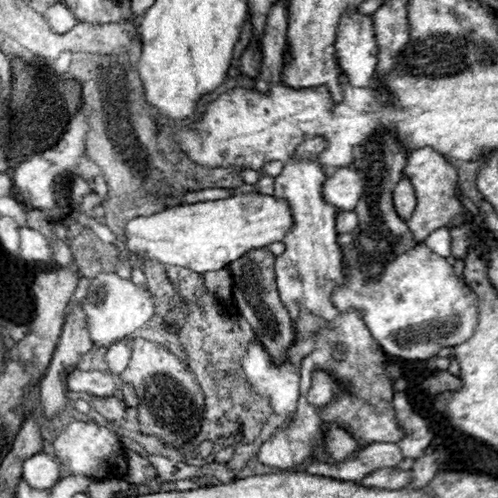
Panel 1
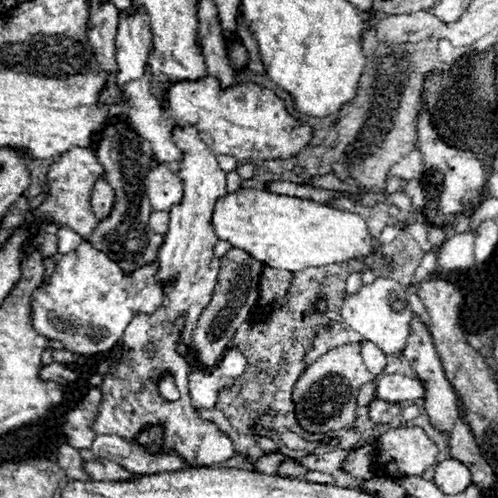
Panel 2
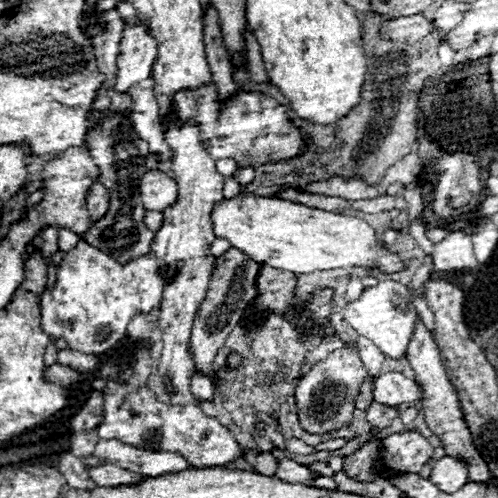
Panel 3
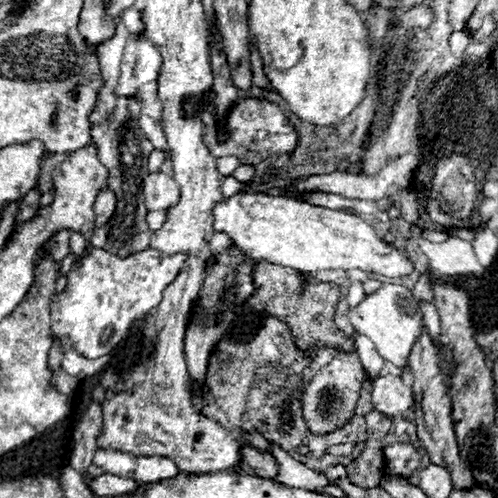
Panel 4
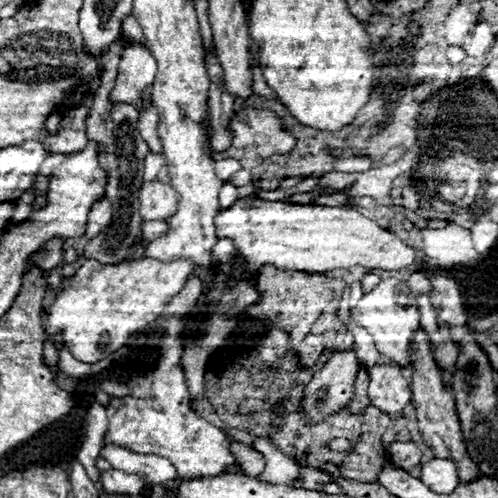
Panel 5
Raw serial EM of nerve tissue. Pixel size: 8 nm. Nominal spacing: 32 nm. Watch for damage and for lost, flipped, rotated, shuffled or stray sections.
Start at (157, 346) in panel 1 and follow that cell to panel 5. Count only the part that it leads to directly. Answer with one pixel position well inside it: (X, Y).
(333, 386)

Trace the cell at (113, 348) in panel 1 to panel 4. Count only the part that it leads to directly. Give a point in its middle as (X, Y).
(371, 359)

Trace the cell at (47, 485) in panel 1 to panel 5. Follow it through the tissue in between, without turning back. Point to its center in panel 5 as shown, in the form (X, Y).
(441, 476)

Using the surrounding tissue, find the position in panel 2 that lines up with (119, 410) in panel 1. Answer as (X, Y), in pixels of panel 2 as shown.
(376, 410)

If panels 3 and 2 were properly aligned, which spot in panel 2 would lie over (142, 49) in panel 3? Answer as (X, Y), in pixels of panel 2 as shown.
(138, 45)

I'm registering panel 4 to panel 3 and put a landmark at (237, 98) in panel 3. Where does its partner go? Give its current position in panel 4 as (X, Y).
(238, 100)

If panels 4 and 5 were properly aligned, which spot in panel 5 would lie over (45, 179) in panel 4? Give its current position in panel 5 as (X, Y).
(40, 183)

